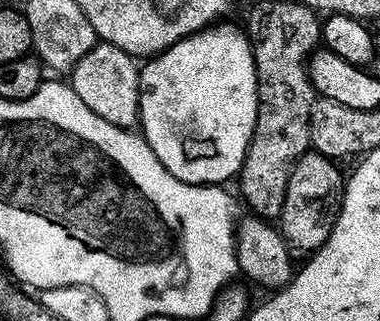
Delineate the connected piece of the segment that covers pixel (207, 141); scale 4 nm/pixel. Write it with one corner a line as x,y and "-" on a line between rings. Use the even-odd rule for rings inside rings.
219,23
205,27
202,31
198,31
189,37
185,37
181,41
177,41
171,47
166,47
164,51
159,52
159,54
150,56
139,68
138,126
141,128
142,137
149,145
149,149
151,149
153,153
157,153
157,161
161,161
161,165
165,165
165,169
169,169
169,173
173,173
173,177
177,177
186,183
223,185
226,184
226,179
234,180
239,174
239,170
243,164
243,158
247,152
247,146
251,140
251,134
255,128
259,98
257,97
255,62
253,61
253,53
251,52
251,43
248,41
242,26
233,27
225,24
226,23

